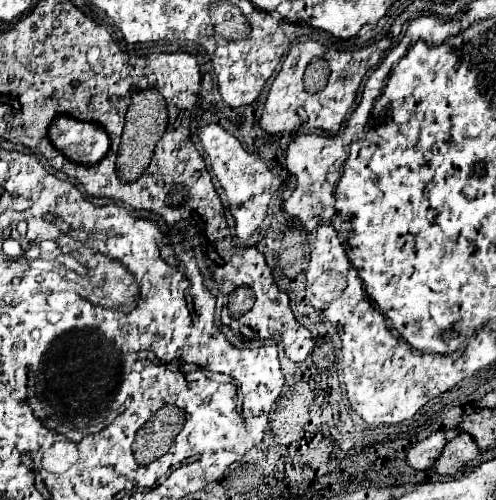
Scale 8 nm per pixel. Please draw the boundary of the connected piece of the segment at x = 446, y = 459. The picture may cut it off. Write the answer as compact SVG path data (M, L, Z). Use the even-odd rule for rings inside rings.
M458 434L444 446L444 450L434 460L430 470L436 474L442 474L442 476L454 476L454 474L462 472L478 456L480 456L480 450L474 444L472 436L470 434Z

